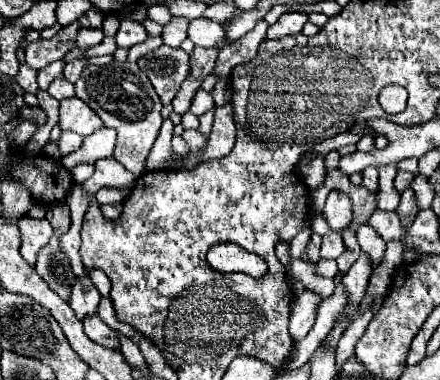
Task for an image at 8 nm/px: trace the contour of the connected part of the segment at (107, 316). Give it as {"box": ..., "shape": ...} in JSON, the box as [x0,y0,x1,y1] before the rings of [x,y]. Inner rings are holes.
{"box":[97,296,135,337],"shape":[[[109,296],[102,297],[98,306],[97,315],[105,322],[111,329],[127,337],[133,337],[135,335],[135,330],[131,328],[128,324],[123,324],[117,321],[112,305],[111,298]],[[99,312],[99,313],[98,313]]]}

